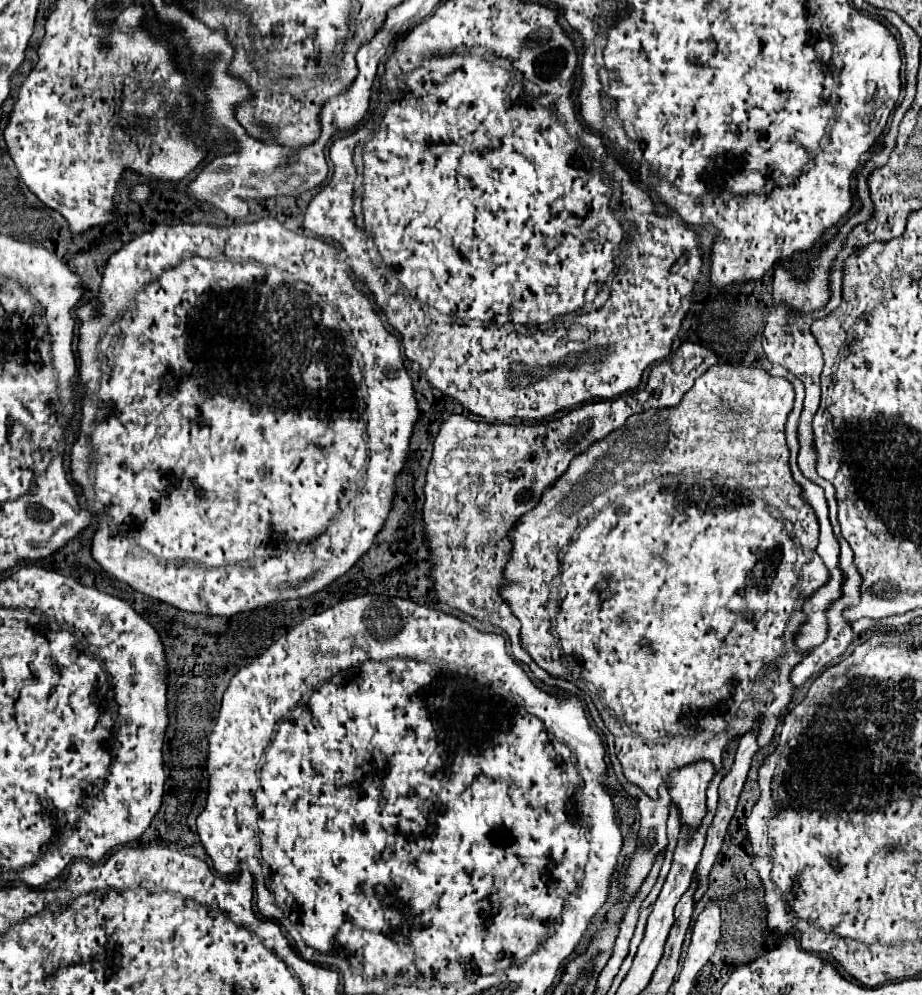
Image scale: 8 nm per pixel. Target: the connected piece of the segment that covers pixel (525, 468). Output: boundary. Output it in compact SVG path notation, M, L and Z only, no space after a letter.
M684 342L668 360L652 368L648 386L642 394L628 394L612 402L602 400L584 404L570 410L562 418L530 426L474 422L462 414L454 414L442 424L434 442L434 456L424 488L424 524L428 548L436 562L432 578L438 600L464 612L466 616L476 618L478 622L490 622L492 626L506 632L514 646L514 658L530 666L538 680L542 680L546 686L556 686L572 696L586 700L590 708L592 704L586 692L578 690L566 680L550 678L550 674L536 666L534 660L530 660L530 654L526 654L526 650L520 646L518 618L514 614L510 616L510 608L498 596L498 588L504 584L502 570L506 558L510 556L508 530L524 512L532 510L540 502L546 484L554 484L566 472L574 456L586 452L594 440L600 440L612 430L620 428L632 414L644 412L648 408L676 406L680 398L692 388L694 380L716 362L718 360L712 350L702 348L700 344Z

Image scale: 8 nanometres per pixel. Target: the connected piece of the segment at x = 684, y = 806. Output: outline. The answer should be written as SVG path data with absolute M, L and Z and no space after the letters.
M702 760L702 764L690 764L690 768L680 768L674 772L674 788L670 790L672 802L678 808L680 824L694 832L706 812L706 788L714 778L714 768Z

